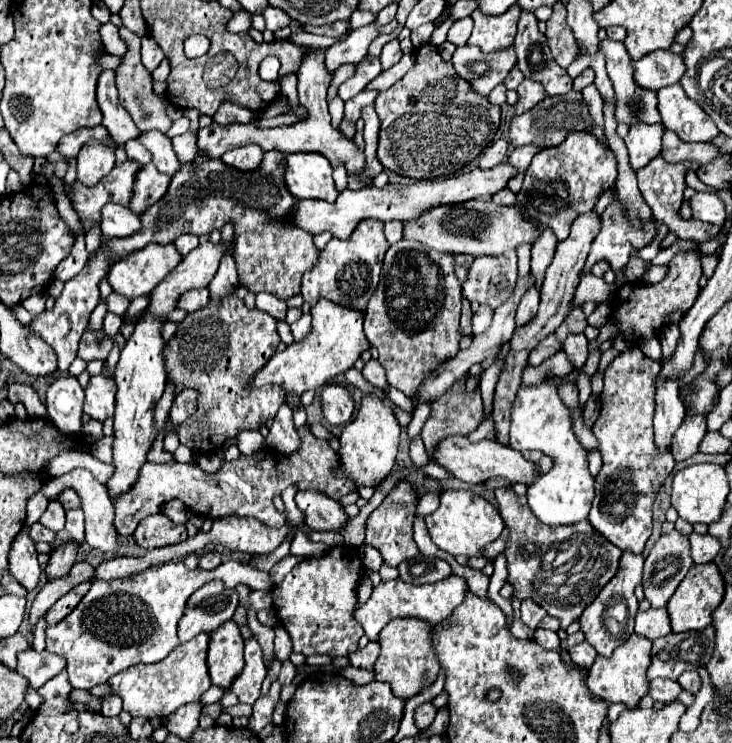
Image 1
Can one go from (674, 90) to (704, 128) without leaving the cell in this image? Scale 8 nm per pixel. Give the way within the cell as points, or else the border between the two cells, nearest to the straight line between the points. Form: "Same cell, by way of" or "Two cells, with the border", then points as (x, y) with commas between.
Same cell, by way of (690, 109)

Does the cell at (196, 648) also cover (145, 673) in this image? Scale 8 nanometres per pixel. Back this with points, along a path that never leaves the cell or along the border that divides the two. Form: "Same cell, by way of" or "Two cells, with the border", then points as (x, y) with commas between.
Same cell, by way of (185, 661)

